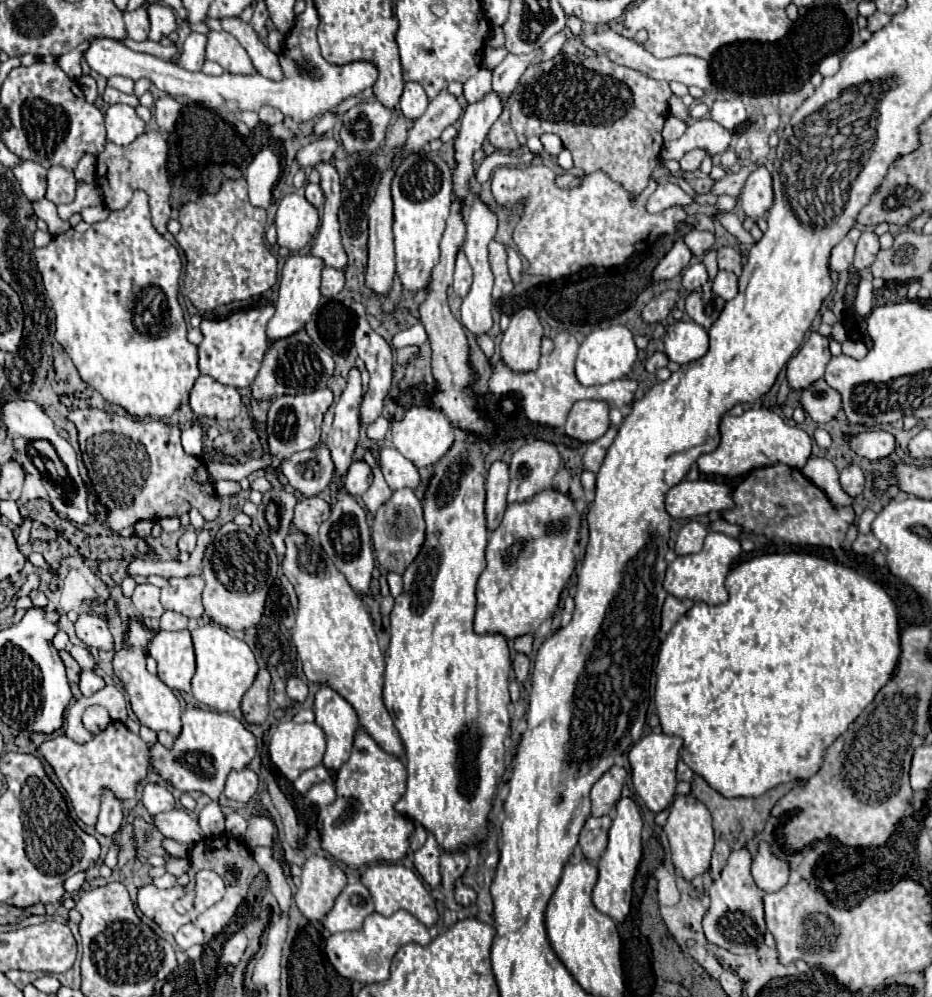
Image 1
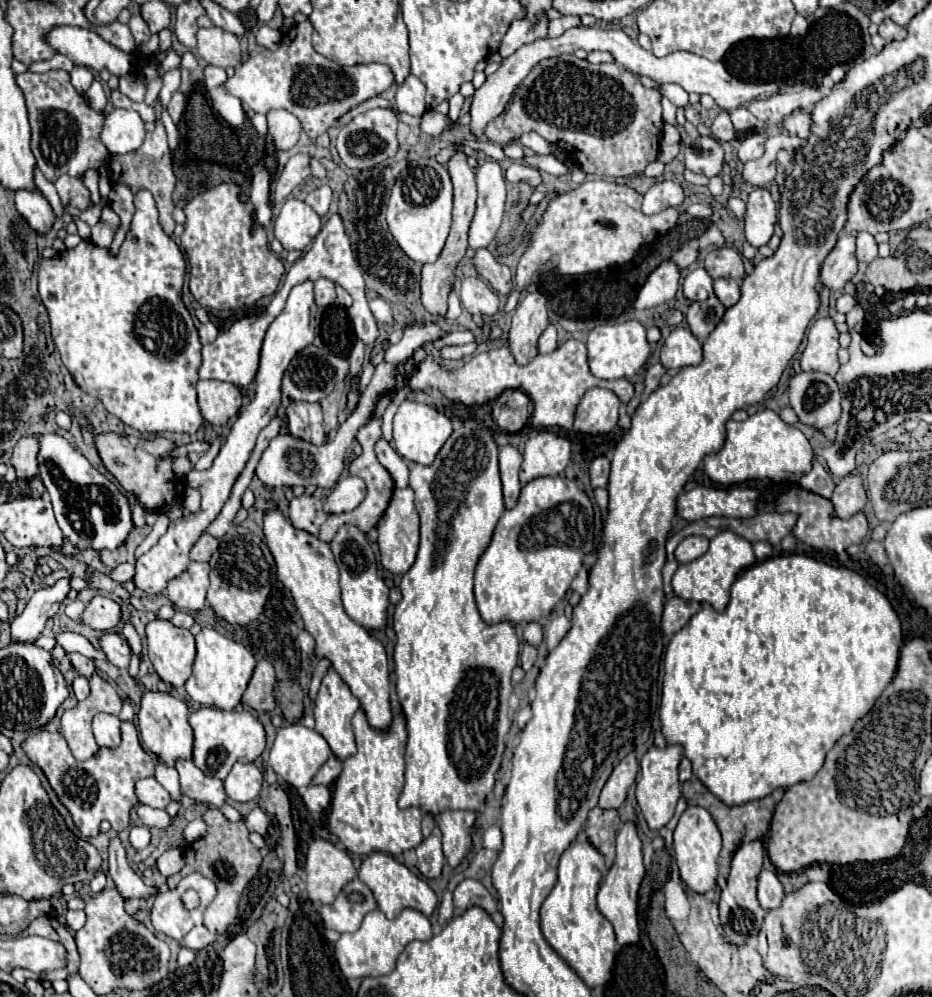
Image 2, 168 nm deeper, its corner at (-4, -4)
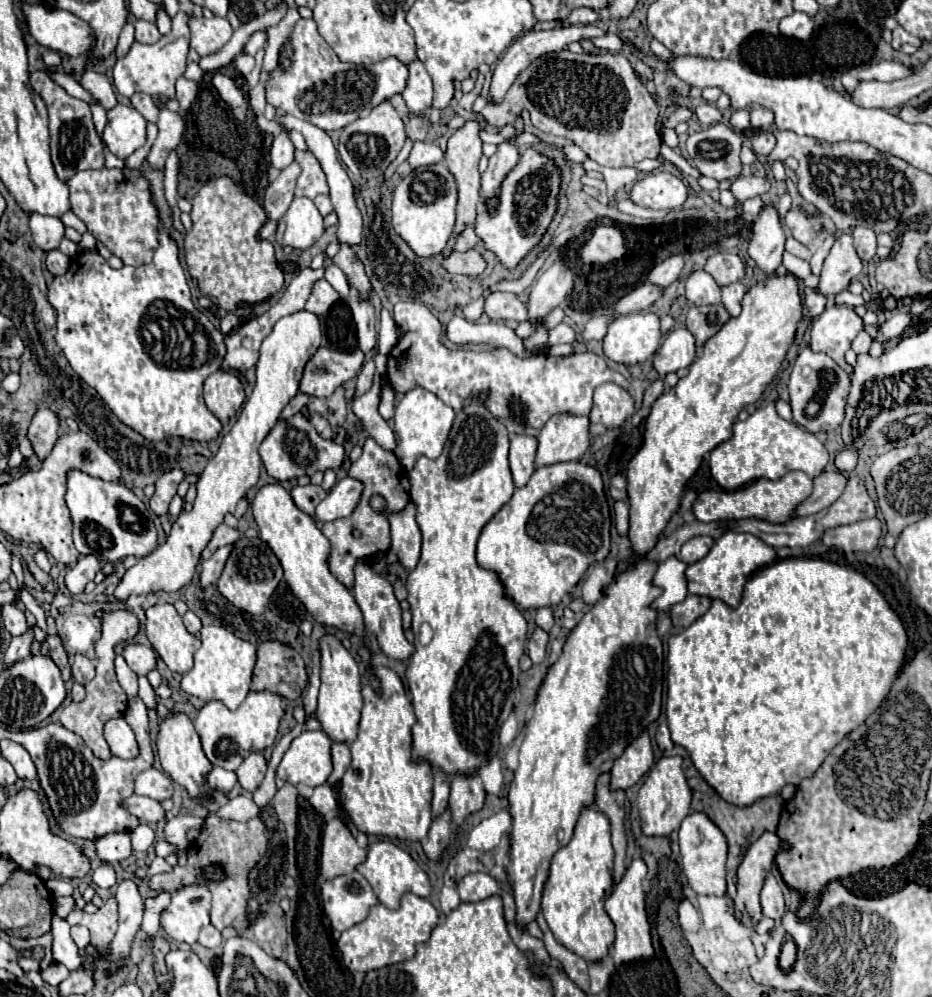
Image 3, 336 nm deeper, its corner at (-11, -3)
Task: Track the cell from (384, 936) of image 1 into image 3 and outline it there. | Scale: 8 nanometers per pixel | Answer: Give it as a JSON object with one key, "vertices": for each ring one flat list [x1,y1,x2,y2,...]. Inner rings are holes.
{"vertices":[[406,892,402,896,398,910,388,910,382,904,376,904,370,908,368,916,354,924,352,928,344,930,338,938,338,950,342,952,344,966,352,972,370,972,378,970,396,962,410,960,416,954,416,944,426,942,428,934,432,932,432,926,438,924,438,912,436,908,426,900,412,892]]}

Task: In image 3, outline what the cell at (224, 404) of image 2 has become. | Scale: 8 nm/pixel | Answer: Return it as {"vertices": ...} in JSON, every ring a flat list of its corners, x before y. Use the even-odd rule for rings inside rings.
{"vertices":[[218,370,204,382,206,406,220,422,228,422,230,418,234,418,244,398,244,386,234,372]]}

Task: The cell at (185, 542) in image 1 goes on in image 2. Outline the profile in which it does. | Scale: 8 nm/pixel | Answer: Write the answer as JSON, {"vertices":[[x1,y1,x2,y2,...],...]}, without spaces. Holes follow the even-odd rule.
{"vertices":[[203,533,197,539,197,543,193,545,193,549,191,549,191,559,193,561,209,561,211,559,211,553,217,549,217,545,219,545,217,539,213,539,211,535]]}

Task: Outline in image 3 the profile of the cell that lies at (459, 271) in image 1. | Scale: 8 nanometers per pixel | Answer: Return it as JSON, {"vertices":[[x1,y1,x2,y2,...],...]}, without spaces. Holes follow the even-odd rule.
{"vertices":[[492,292,486,298,484,312,490,316,490,320,506,320,506,322,526,322,528,320,528,308,516,294,508,292]]}

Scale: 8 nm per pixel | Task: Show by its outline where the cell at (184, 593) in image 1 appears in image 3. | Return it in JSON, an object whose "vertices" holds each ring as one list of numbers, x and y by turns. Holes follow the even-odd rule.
{"vertices":[[222,546,222,548,218,548,218,550,212,554,210,560,204,560,204,562,202,562,202,572,200,572,200,582,202,582,202,586,208,586,208,584,218,582,222,570,224,570,224,564,226,564,226,560,228,560,228,556,230,556,230,552,232,552,232,546]]}

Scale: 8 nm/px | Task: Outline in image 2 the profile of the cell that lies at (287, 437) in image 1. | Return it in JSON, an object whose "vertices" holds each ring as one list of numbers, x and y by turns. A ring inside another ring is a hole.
{"vertices":[[291,401,285,407,285,415,287,415,287,433,291,437,309,441,313,445,325,443,323,409,319,403]]}

